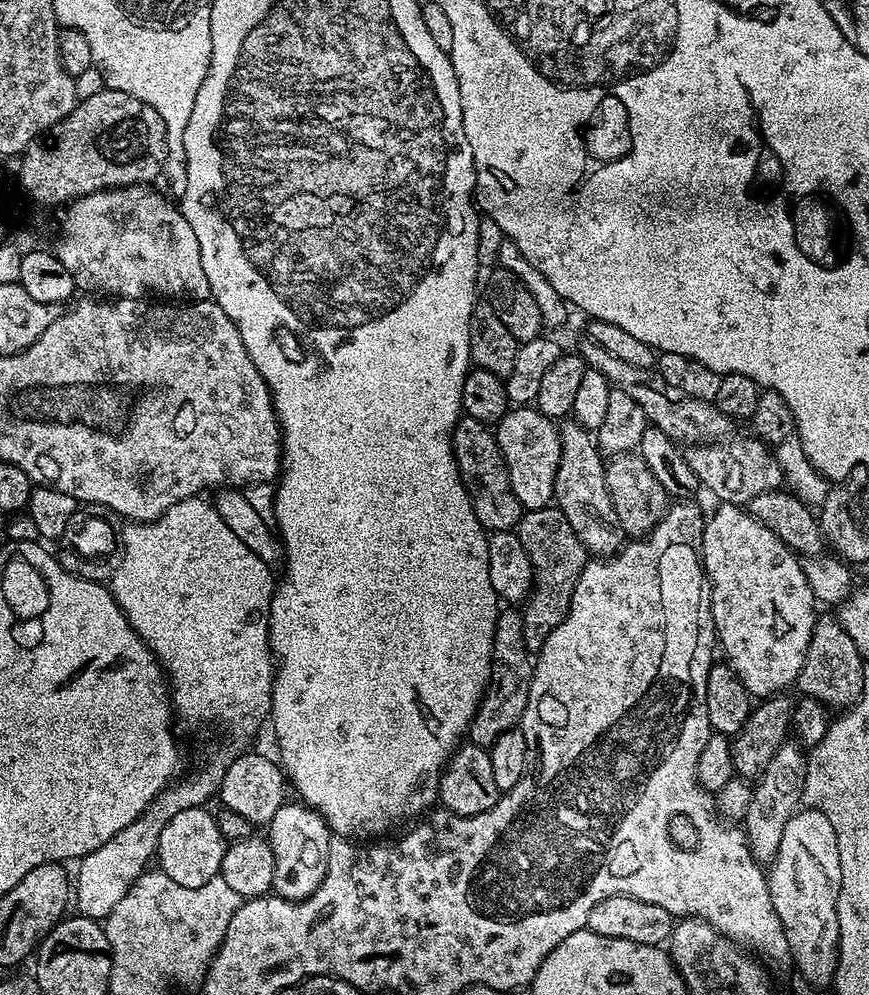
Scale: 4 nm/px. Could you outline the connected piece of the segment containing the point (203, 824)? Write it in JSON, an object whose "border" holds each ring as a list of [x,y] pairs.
{"border":[[[207,807],[178,810],[174,818],[164,823],[162,838],[156,847],[155,859],[160,860],[159,871],[181,882],[205,884],[220,875],[226,841],[216,825],[216,817]]]}

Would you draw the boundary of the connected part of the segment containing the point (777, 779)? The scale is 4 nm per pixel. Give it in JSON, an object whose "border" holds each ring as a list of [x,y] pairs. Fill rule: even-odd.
{"border":[[[786,742],[770,758],[770,766],[755,781],[750,806],[746,810],[742,827],[748,837],[748,845],[754,858],[761,865],[771,865],[778,854],[778,842],[782,842],[782,830],[790,822],[790,818],[801,807],[804,799],[804,779],[808,774],[806,752],[799,743]]]}

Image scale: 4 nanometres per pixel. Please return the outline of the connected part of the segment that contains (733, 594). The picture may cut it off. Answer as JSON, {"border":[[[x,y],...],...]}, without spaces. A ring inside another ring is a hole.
{"border":[[[721,503],[720,509],[713,516],[709,515],[704,521],[704,532],[700,535],[699,549],[700,558],[704,566],[704,574],[708,577],[710,585],[710,595],[712,597],[712,617],[714,618],[714,626],[716,627],[716,639],[719,647],[724,647],[726,655],[726,663],[730,665],[738,674],[738,678],[746,686],[748,695],[753,698],[767,698],[783,693],[788,687],[795,685],[800,678],[800,671],[806,662],[806,652],[810,646],[810,638],[812,631],[818,619],[818,601],[813,596],[806,574],[800,565],[801,557],[792,549],[787,548],[778,537],[775,536],[769,528],[762,526],[762,522],[755,520],[751,511],[745,510],[743,507]]]}

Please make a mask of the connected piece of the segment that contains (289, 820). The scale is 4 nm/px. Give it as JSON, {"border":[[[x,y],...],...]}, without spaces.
{"border":[[[286,802],[266,825],[266,839],[270,850],[274,850],[274,882],[272,892],[284,900],[305,900],[322,886],[328,873],[330,842],[333,831],[322,814],[303,802]]]}

